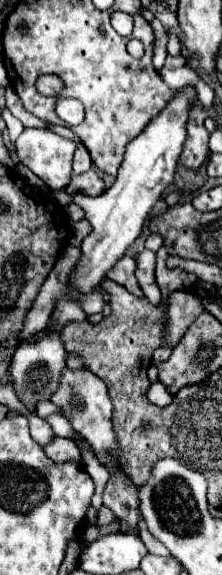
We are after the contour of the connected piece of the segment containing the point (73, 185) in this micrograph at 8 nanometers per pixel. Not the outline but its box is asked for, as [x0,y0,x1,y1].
[66,169,104,195]

